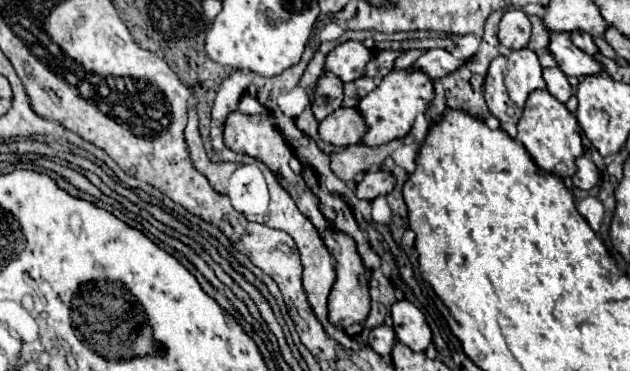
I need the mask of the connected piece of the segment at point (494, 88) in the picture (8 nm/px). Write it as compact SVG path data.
M522 48L522 50L512 52L510 56L498 56L492 60L488 74L486 74L486 82L484 82L484 98L486 98L488 110L502 124L518 124L526 98L536 88L546 88L538 56L530 48Z

